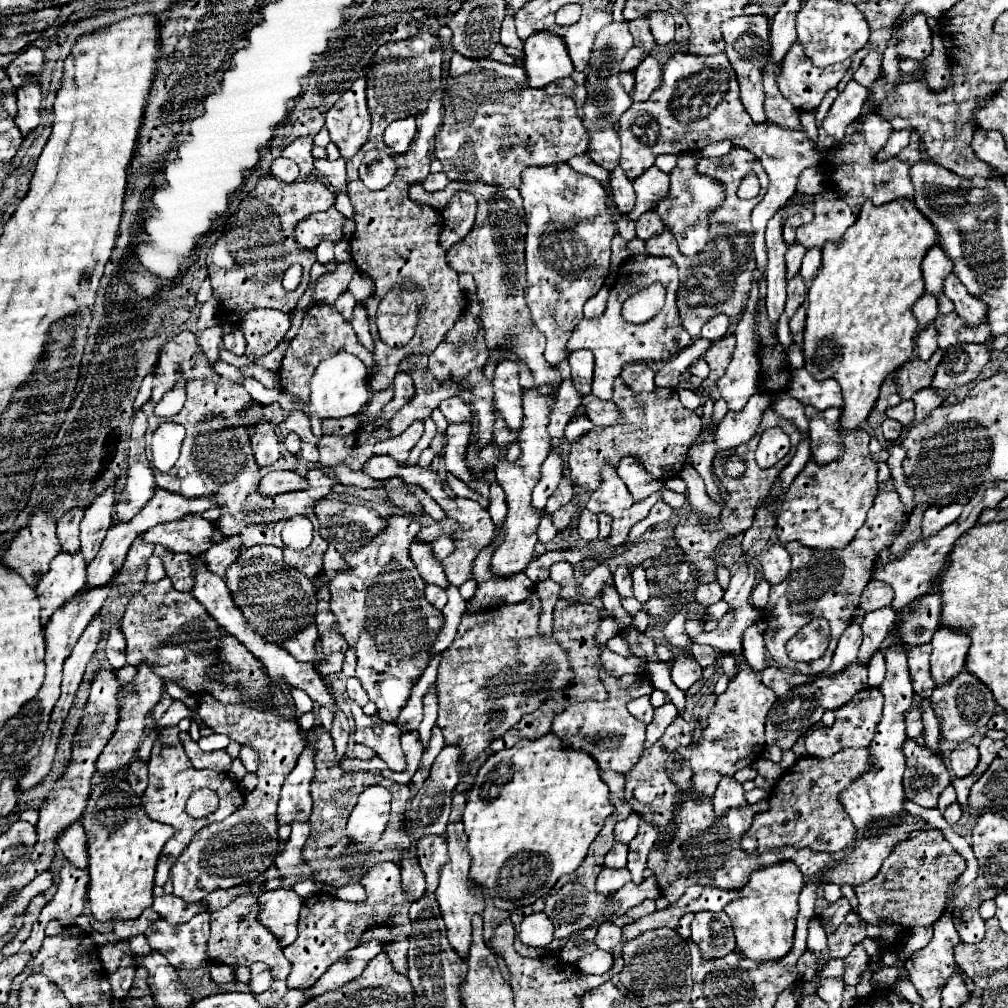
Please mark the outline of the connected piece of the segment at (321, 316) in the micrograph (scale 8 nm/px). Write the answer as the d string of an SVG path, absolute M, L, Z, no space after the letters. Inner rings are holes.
M316 304L312 308L308 308L308 314L304 316L302 320L302 326L296 334L296 338L292 340L292 344L288 346L286 354L284 354L284 360L281 362L280 370L278 370L278 376L280 376L280 386L282 390L290 392L294 398L302 400L302 402L308 402L310 398L310 392L308 392L308 380L316 368L316 364L340 350L346 350L346 352L352 352L356 356L360 356L360 360L364 358L366 364L374 364L374 358L372 354L358 342L350 322L346 322L340 312L336 308L330 308L326 304Z

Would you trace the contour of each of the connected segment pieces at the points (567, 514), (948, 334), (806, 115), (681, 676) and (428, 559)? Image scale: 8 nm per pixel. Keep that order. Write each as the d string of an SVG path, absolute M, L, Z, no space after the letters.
M576 500L568 502L568 504L566 504L566 506L562 506L558 512L554 512L554 514L552 514L552 522L554 522L554 526L556 526L558 530L566 528L574 512L576 512Z
M956 312L948 316L938 316L934 322L938 330L938 346L946 350L952 344L970 344L970 342L986 342L990 338L990 328L984 322L980 328L972 330L962 324L962 320L956 316Z
M802 112L800 114L800 128L806 132L806 136L810 138L812 144L818 142L818 126L816 126L814 112Z
M679 654L673 660L671 678L673 683L686 692L702 676L702 666L690 654Z
M414 542L410 546L410 556L426 584L438 584L442 588L448 586L448 580L442 570L442 562L434 556L430 542Z

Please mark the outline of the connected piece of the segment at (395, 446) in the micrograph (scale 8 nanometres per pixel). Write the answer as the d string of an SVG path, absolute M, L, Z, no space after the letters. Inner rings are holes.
M416 420L414 424L410 424L400 436L394 436L390 440L382 440L380 444L376 444L374 448L374 454L388 454L392 456L394 460L398 460L400 464L404 464L408 460L408 454L410 450L414 448L414 444L418 442L418 438L422 436L422 422Z

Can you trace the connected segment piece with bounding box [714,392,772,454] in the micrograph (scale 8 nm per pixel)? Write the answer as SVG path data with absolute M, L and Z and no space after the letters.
M756 392L754 396L750 396L748 404L744 406L744 414L732 414L728 412L722 422L716 428L716 436L714 436L714 444L718 446L718 454L720 452L728 452L744 442L748 442L762 418L762 412L770 406L772 396L768 392Z

